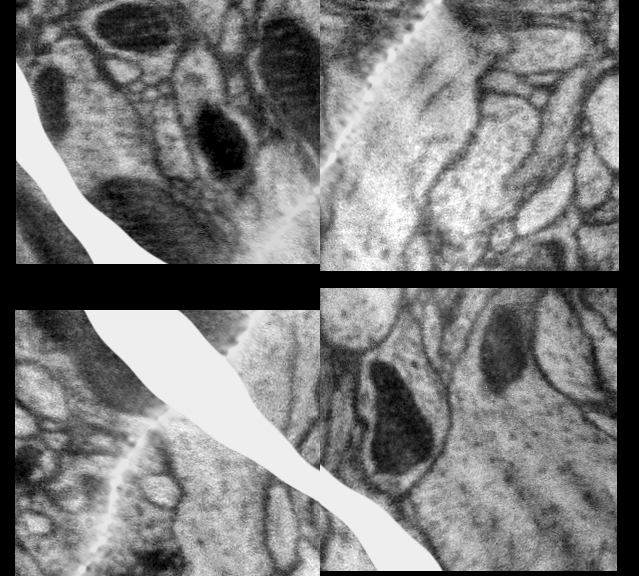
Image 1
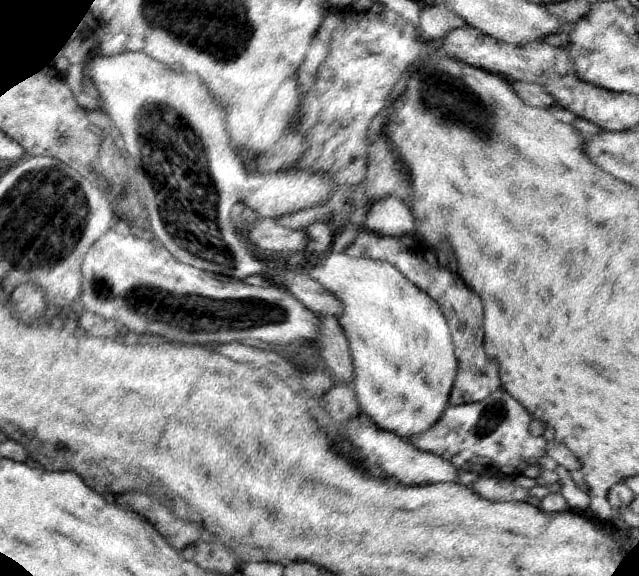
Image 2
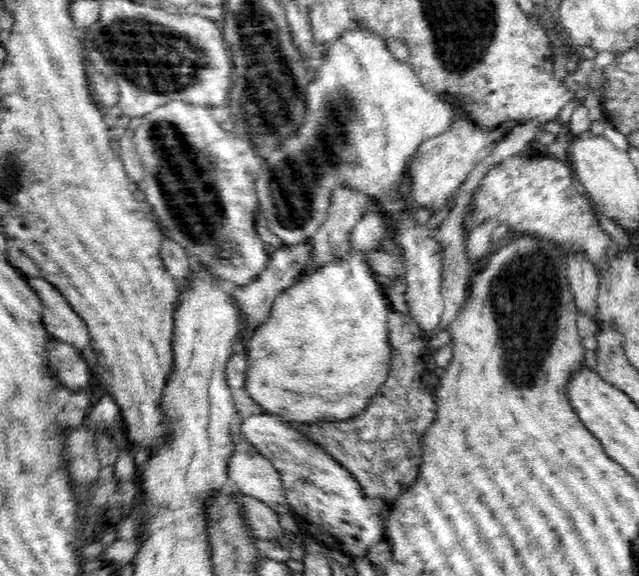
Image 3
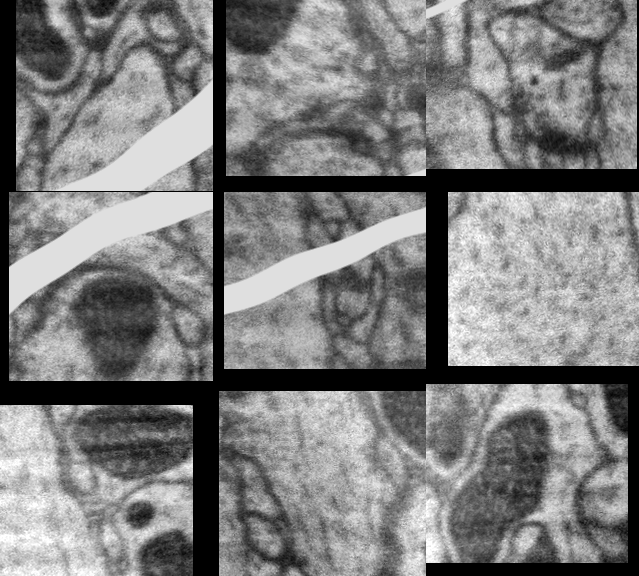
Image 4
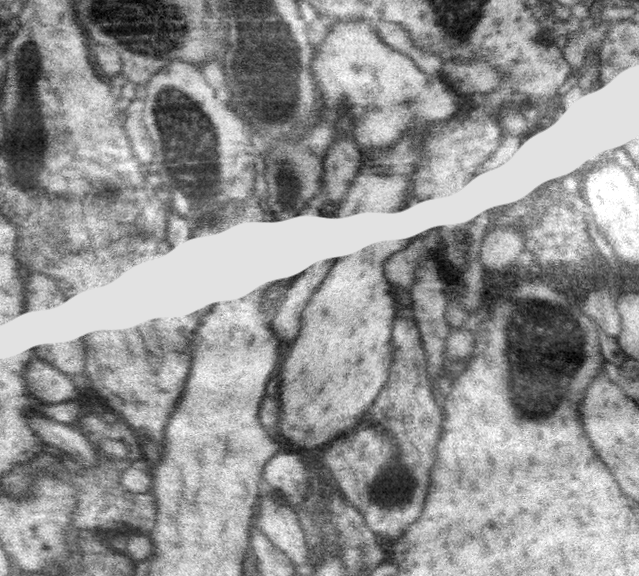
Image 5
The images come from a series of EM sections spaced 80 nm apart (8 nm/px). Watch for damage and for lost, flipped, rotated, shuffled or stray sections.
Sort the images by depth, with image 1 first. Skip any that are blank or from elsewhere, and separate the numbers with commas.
1, 5, 3, 4, 2

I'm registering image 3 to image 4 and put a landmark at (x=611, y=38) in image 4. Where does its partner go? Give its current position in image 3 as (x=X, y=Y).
(x=407, y=482)

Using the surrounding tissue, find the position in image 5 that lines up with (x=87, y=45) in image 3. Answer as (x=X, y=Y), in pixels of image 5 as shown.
(x=91, y=16)

